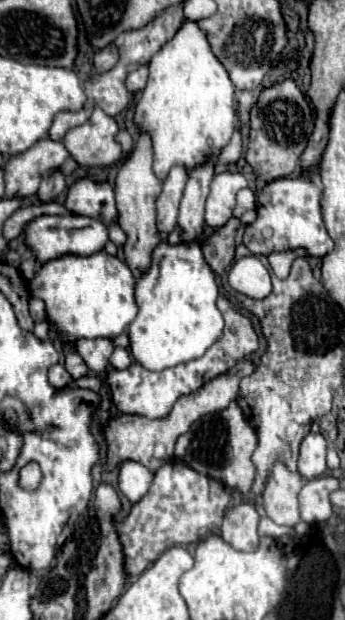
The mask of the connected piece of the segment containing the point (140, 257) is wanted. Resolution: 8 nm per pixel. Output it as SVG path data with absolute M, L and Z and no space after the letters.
M140 131L134 151L128 157L128 161L120 167L120 171L116 175L116 185L114 185L116 203L118 203L118 223L124 229L124 233L128 235L128 241L124 245L126 263L130 265L130 269L136 277L150 265L150 253L160 243L160 237L156 235L158 229L156 229L156 205L154 205L160 191L162 191L162 181L158 181L156 173L152 171L150 133Z

